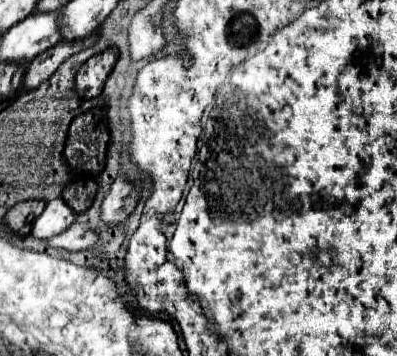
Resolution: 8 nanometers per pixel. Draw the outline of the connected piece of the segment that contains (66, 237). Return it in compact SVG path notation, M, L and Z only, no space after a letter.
M72 224L60 236L48 238L46 244L52 246L52 248L68 250L68 252L82 252L82 250L92 248L96 244L96 240L98 240L96 232L92 232L88 226L76 226L76 224Z

